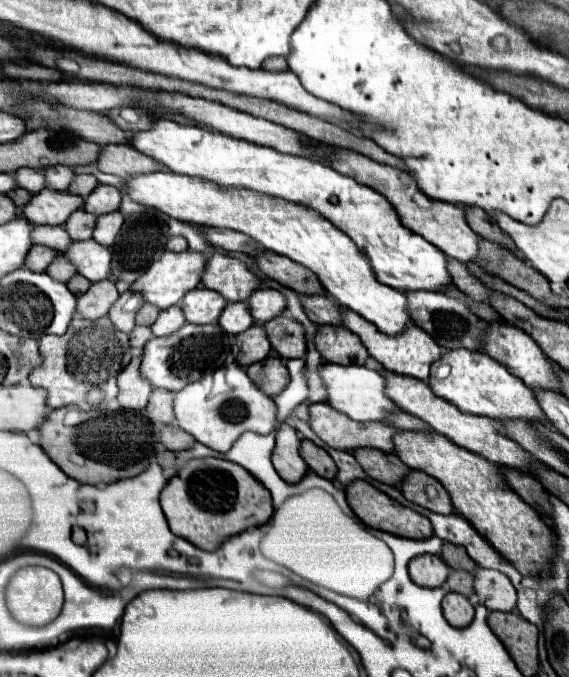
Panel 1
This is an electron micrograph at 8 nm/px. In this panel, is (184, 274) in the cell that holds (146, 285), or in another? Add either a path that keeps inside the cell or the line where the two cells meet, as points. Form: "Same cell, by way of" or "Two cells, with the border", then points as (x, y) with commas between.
Same cell, by way of (165, 280)

